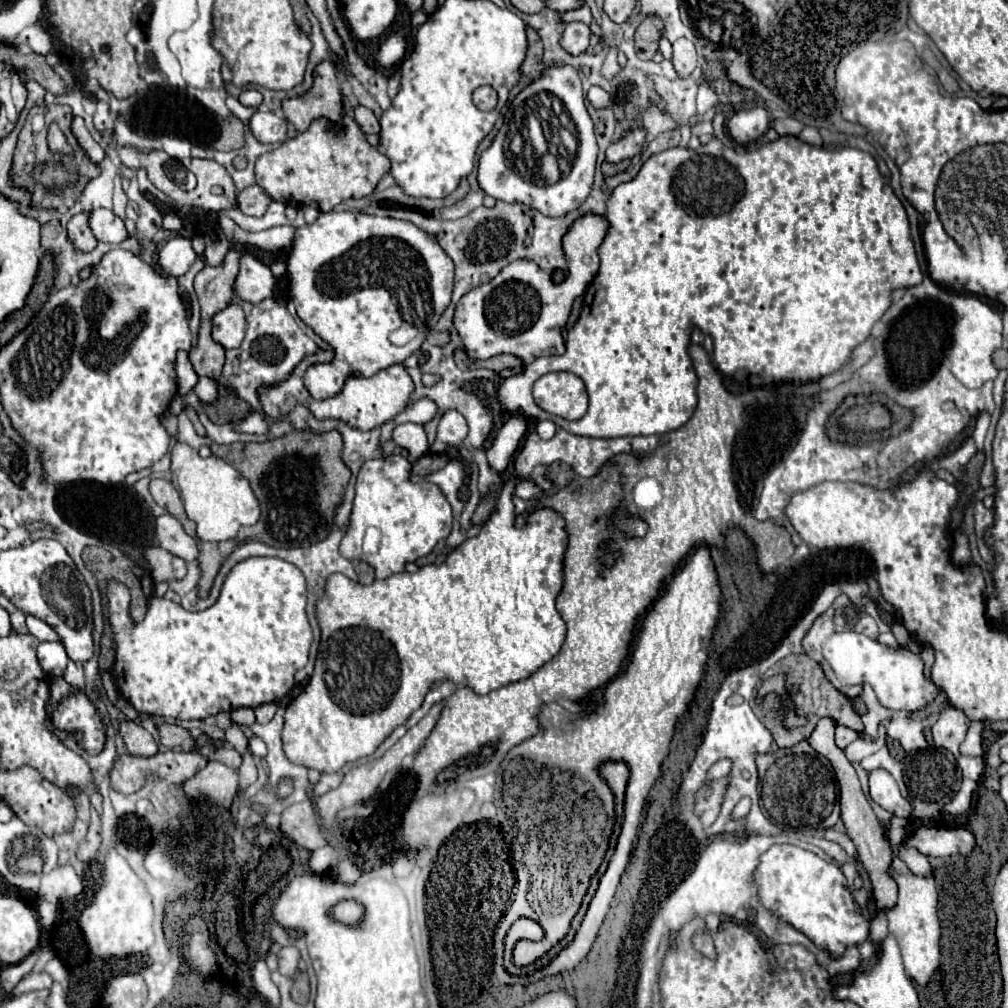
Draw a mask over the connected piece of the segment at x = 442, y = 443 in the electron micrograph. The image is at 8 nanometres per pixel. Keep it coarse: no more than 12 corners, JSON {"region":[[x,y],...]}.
{"region":[[447,412],[438,423],[433,452],[442,454],[466,438],[461,414]]}

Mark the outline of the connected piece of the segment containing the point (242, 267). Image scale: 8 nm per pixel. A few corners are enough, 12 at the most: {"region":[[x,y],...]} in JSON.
{"region":[[241,252],[233,292],[257,304],[273,294],[271,270]]}

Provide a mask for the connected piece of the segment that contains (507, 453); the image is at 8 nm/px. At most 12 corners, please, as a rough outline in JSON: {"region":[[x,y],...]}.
{"region":[[517,410],[497,432],[487,460],[495,474],[507,470],[529,418]]}

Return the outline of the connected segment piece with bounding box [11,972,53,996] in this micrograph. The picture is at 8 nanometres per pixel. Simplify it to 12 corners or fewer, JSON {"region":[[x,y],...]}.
{"region":[[45,972],[31,974],[13,988],[13,996],[45,990],[53,984]]}

